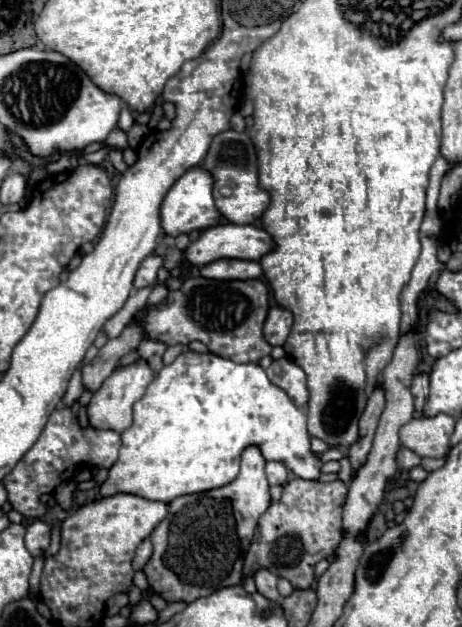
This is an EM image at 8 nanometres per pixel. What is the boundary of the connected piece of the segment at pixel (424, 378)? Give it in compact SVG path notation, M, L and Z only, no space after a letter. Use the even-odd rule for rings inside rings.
M428 374L414 376L414 380L412 380L412 396L414 396L416 412L422 412L424 402L428 398Z

